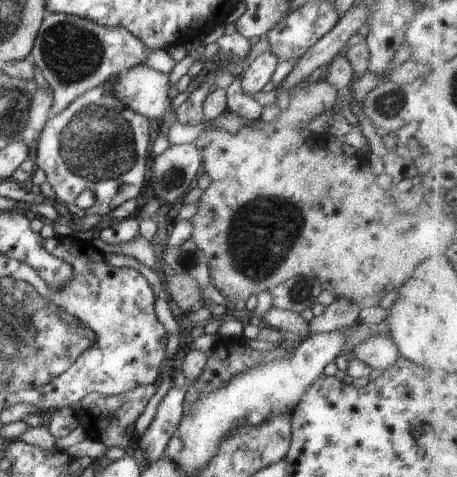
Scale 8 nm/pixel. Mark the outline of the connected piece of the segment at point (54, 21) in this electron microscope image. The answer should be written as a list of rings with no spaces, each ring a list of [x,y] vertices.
[[[47,13],[36,35],[29,59],[40,70],[53,90],[50,118],[60,114],[84,92],[105,86],[124,71],[142,65],[151,50],[146,44],[122,27],[107,27],[66,13]]]

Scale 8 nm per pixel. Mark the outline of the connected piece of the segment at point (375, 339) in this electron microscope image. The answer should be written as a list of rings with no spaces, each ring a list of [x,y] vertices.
[[[370,336],[370,338],[356,344],[352,359],[365,362],[376,370],[386,370],[398,360],[400,354],[397,344],[390,336]]]

